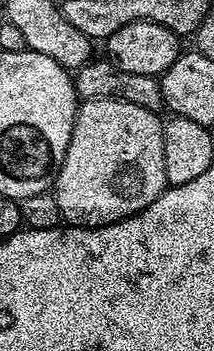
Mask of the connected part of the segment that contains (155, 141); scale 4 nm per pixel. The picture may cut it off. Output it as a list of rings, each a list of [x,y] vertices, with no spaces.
[[[82,100],[79,103],[78,111],[74,113],[74,125],[68,142],[68,150],[64,154],[64,162],[60,166],[58,176],[52,185],[56,206],[60,206],[60,214],[67,225],[75,228],[99,228],[105,224],[115,224],[116,221],[134,216],[152,202],[156,202],[158,195],[166,191],[168,187],[164,174],[164,134],[162,133],[162,125],[163,121],[160,119],[159,113],[144,110],[132,102],[124,102],[123,100]]]

